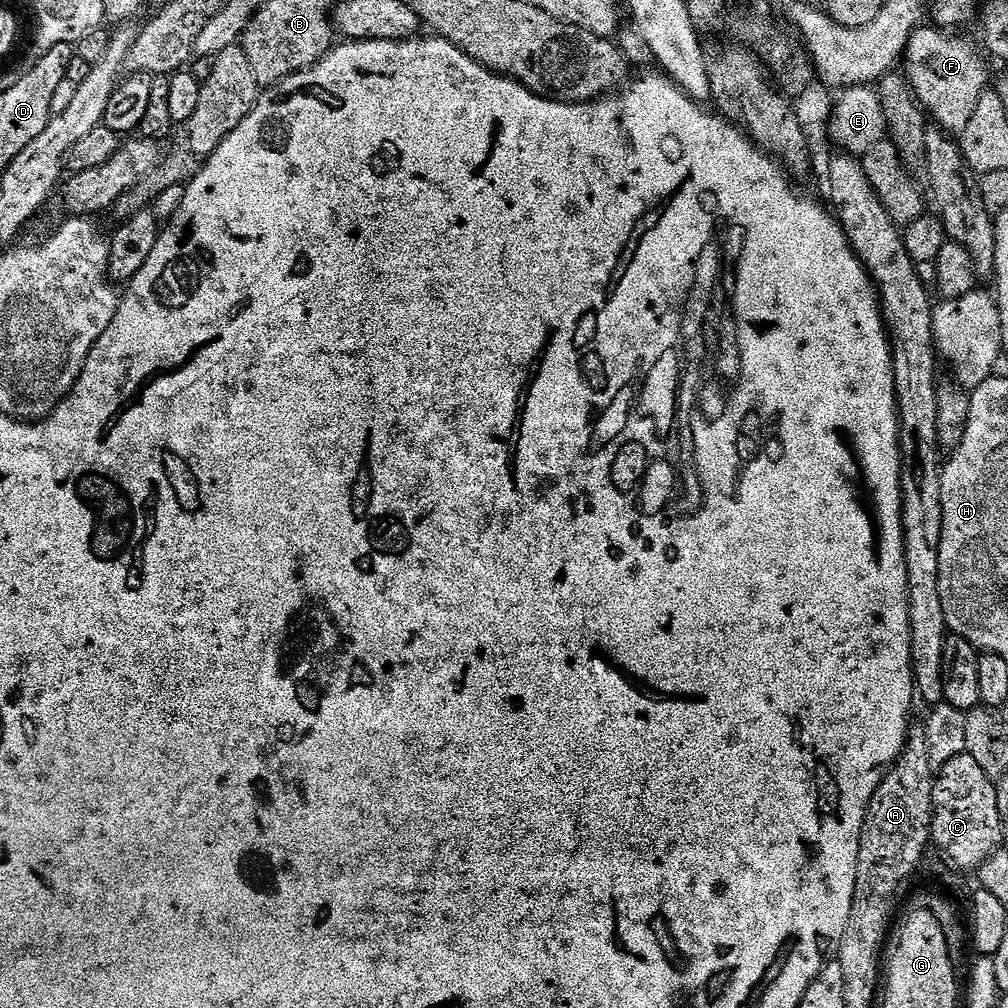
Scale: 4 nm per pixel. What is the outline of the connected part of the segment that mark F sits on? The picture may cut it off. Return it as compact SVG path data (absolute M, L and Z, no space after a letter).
M939 26L928 27L917 28L910 38L902 57L902 72L908 77L909 84L916 92L916 99L926 109L927 115L943 131L959 134L966 130L970 114L974 114L974 106L978 106L978 98L982 98L989 87L989 61L985 53L979 47L976 49L966 37L955 36L955 31Z

